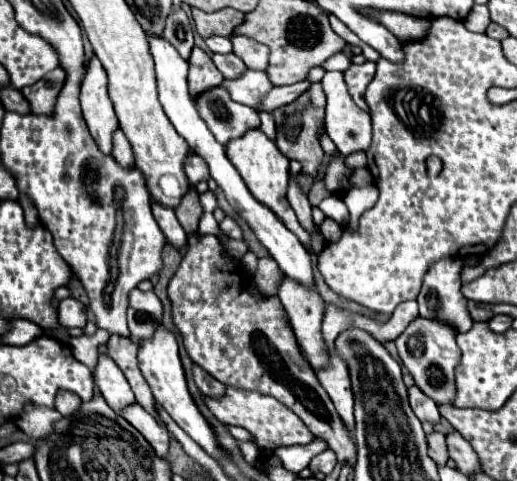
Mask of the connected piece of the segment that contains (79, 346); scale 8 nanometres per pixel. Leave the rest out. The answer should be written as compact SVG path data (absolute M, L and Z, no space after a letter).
M96 330L94 334L82 334L78 338L70 338L68 346L72 346L72 352L76 352L76 356L80 358L82 364L86 364L90 370L94 370L92 366L96 366L98 360L98 346L106 344L110 338L110 334L106 330Z

